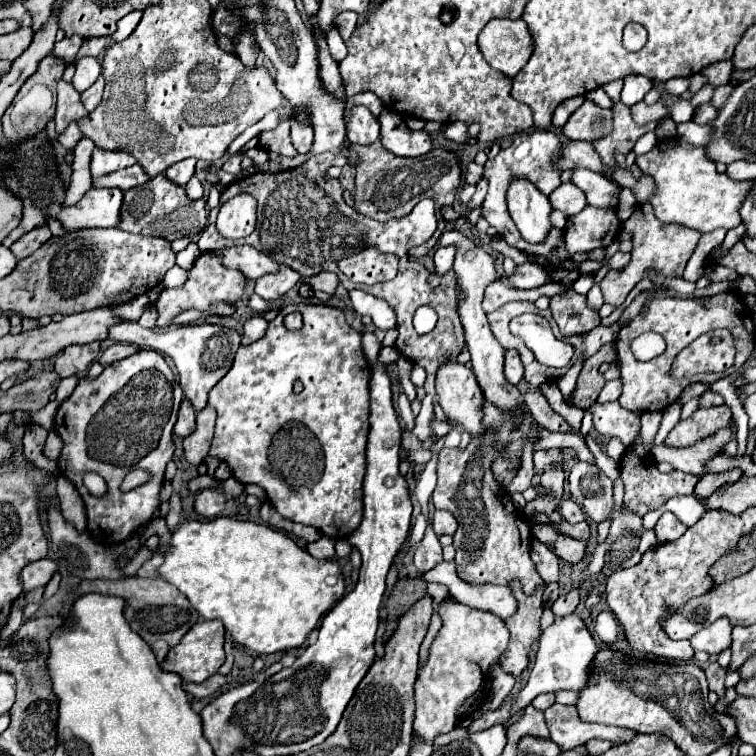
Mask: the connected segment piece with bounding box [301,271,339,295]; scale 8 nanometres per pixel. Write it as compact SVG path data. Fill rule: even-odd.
M323 271L319 275L313 275L313 277L303 277L301 283L307 283L311 285L315 291L325 291L329 295L335 293L339 281L337 281L337 275L335 273L329 273L329 271Z

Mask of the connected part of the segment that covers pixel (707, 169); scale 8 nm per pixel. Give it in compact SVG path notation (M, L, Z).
M683 139L659 141L649 153L637 157L637 165L655 181L655 193L649 197L649 203L659 221L685 225L701 233L717 227L733 229L741 223L739 205L747 189L751 189L751 181L733 181L725 173L719 175L715 163L705 157L703 147L693 147Z

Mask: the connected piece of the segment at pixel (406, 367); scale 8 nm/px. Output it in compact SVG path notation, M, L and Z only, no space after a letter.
M402 356L396 362L396 366L399 371L400 383L402 385L402 388L405 389L405 395L409 397L409 401L413 401L413 399L415 399L415 386L410 380L410 372L411 372L413 363Z

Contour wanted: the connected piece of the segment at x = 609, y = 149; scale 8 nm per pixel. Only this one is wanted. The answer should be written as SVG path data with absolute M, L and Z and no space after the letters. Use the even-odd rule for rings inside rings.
M611 81L611 83L603 85L605 93L611 95L611 99L613 99L613 107L611 107L611 111L613 111L613 131L607 137L591 141L593 149L601 157L607 179L611 179L611 171L617 167L615 153L627 155L641 135L655 131L655 127L659 125L659 121L649 121L647 125L637 125L633 121L631 109L627 105L623 105L621 99L619 99L621 87L623 87L623 81Z

